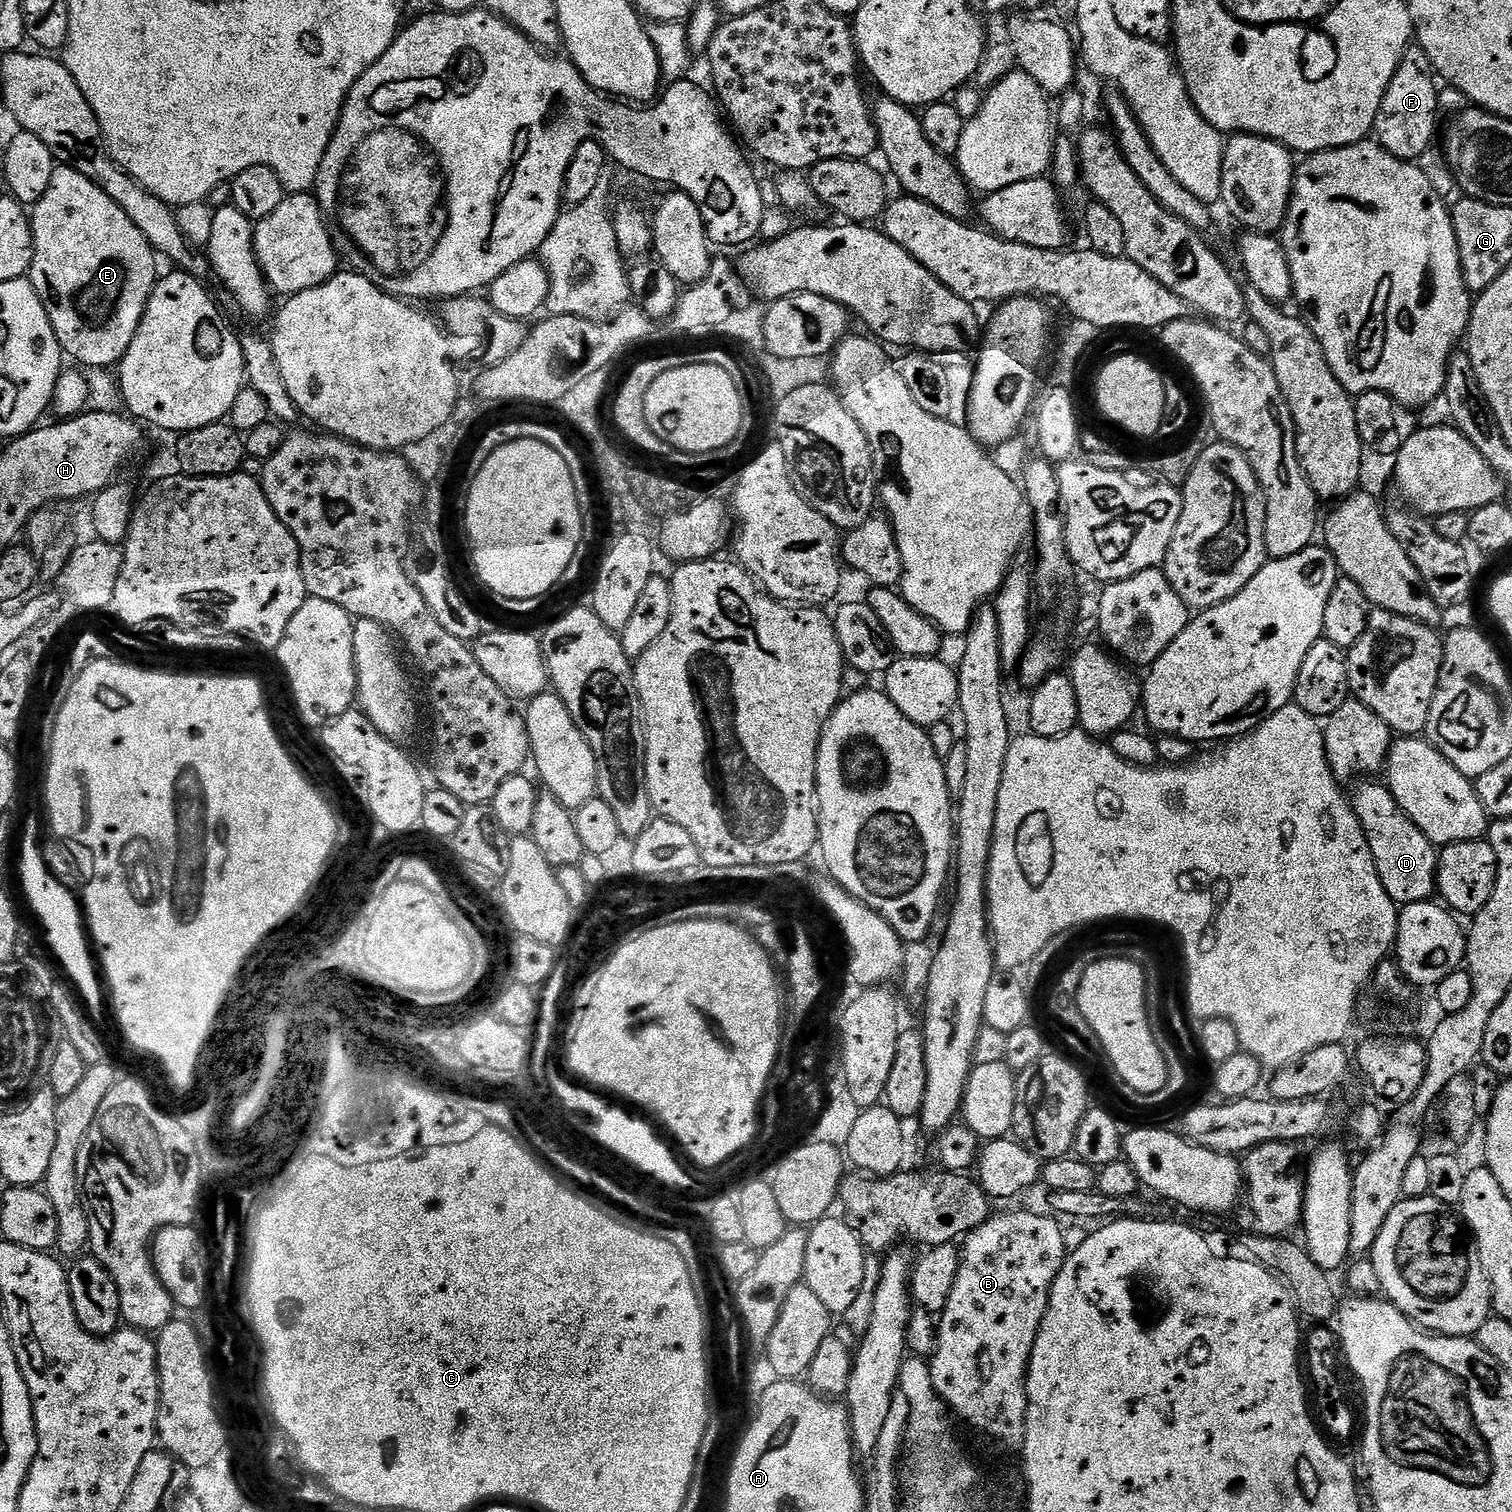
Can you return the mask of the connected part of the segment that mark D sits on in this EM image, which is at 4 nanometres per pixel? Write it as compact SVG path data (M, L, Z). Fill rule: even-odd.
M1372 782L1355 785L1356 793L1351 793L1350 803L1366 834L1370 854L1374 854L1374 866L1386 894L1398 906L1416 904L1419 900L1431 901L1437 891L1437 845L1401 810L1387 783L1368 783Z

